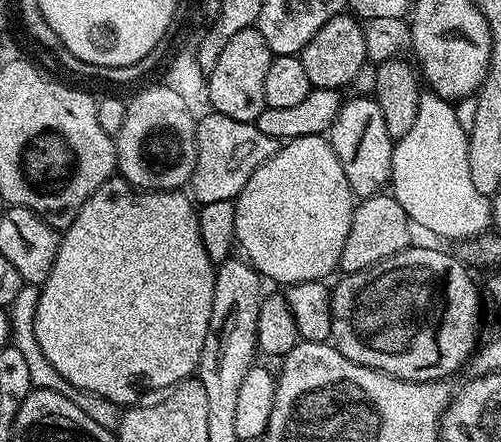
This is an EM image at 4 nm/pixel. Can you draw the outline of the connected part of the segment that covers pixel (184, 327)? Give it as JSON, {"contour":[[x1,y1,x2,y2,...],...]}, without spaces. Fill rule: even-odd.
{"contour":[[115,175,86,200,76,219,61,234,52,271,38,291,38,306,34,316,36,343,40,343,40,351,44,351,48,363,52,363,52,367,56,367,56,371,60,371,60,375,64,375,68,383,100,395,120,407,133,406,137,402,134,400,141,393,150,393,153,389,169,390,195,376,198,364,201,363,205,336,208,335,209,319,212,317,215,270,215,262,208,259,208,251,204,251,204,243,200,239,198,209,185,192,143,191,133,188,121,176]]}

